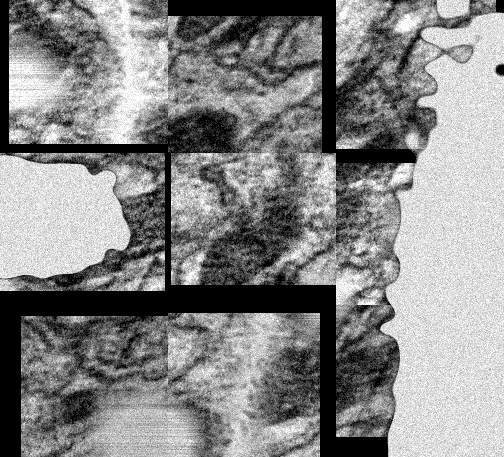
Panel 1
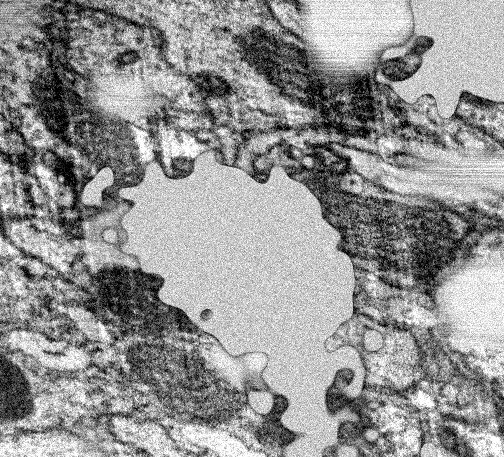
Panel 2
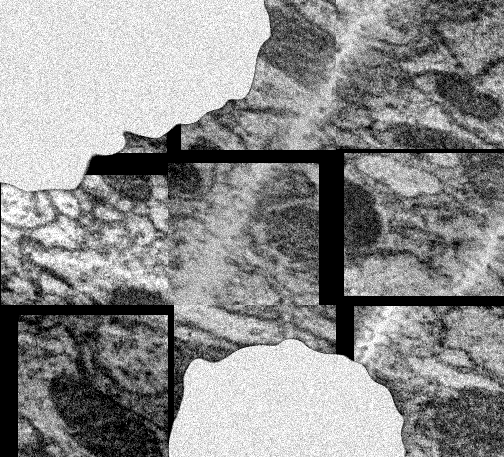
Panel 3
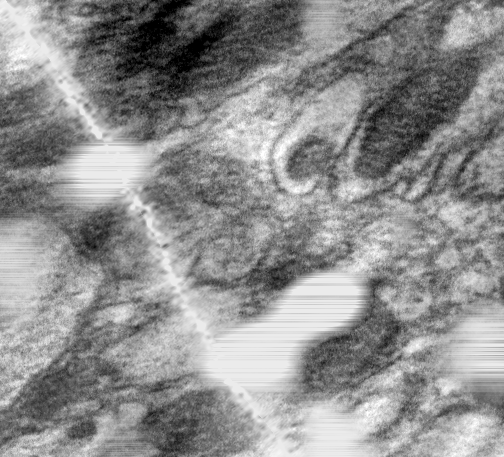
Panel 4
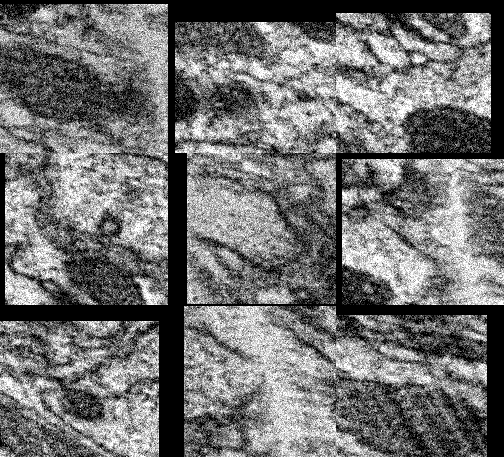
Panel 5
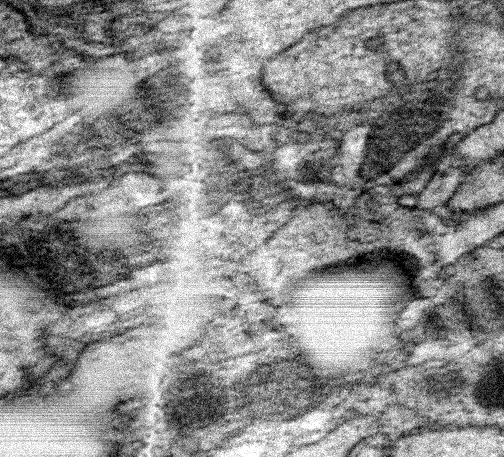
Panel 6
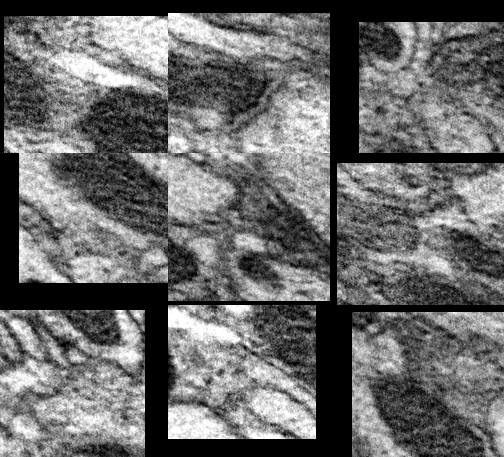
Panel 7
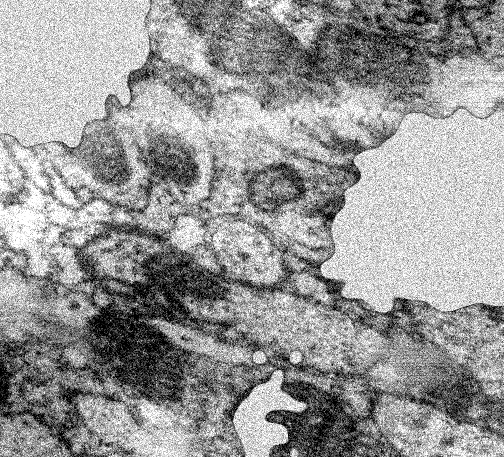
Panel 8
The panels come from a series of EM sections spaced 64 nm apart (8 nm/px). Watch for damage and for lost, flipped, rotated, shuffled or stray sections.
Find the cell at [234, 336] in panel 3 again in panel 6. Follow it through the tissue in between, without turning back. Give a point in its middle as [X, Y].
[7, 211]

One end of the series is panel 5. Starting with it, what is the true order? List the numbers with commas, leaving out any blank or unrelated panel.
5, 6, 1, 2, 3, 7, 4, 8

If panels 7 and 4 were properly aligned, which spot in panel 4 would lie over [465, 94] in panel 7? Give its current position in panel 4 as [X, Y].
[223, 216]

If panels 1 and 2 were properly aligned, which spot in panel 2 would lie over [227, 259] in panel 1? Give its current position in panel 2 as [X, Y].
[113, 140]

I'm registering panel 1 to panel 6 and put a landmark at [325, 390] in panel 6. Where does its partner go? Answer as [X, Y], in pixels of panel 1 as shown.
[310, 394]

